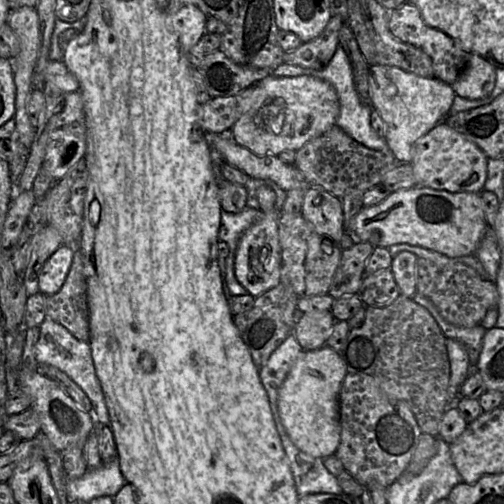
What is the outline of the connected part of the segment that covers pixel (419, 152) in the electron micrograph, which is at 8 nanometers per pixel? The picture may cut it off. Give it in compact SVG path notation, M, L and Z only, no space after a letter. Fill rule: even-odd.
M443 121L413 143L410 163L418 186L480 193L487 178L488 159L474 142Z

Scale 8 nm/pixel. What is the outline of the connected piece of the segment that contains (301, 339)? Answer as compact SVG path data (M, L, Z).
M331 310L303 313L299 322L296 323L295 327L291 330L291 334L293 334L296 337L297 341L299 342L299 344L304 350L319 349L324 345L326 345L327 339L332 333L332 329L335 321L341 321L341 320L336 320Z

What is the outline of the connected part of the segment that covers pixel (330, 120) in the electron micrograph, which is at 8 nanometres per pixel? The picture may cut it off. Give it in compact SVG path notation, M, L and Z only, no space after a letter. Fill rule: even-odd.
M270 74L255 85L254 102L229 133L236 144L256 155L296 152L336 125L340 104L336 90L325 80L308 75L282 77Z

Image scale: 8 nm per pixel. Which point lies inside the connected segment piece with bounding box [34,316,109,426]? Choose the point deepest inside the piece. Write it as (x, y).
(56, 346)

